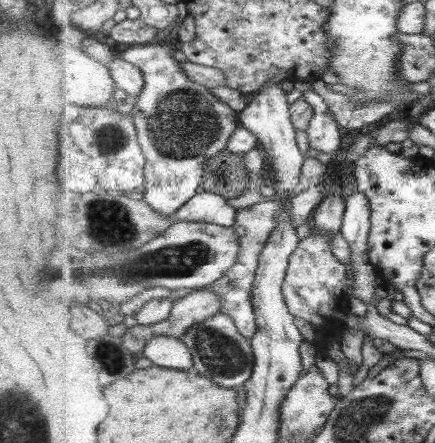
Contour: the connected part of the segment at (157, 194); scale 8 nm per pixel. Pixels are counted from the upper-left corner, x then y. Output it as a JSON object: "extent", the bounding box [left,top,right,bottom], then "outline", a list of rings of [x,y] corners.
{"extent":[118,42,241,216],"outline":[[[155,42],[118,47],[118,56],[138,66],[146,82],[130,113],[146,157],[143,200],[171,216],[198,194],[205,166],[227,149],[233,134],[241,128],[239,113],[219,100],[209,87],[195,82],[175,58],[175,50],[174,45]]]}

